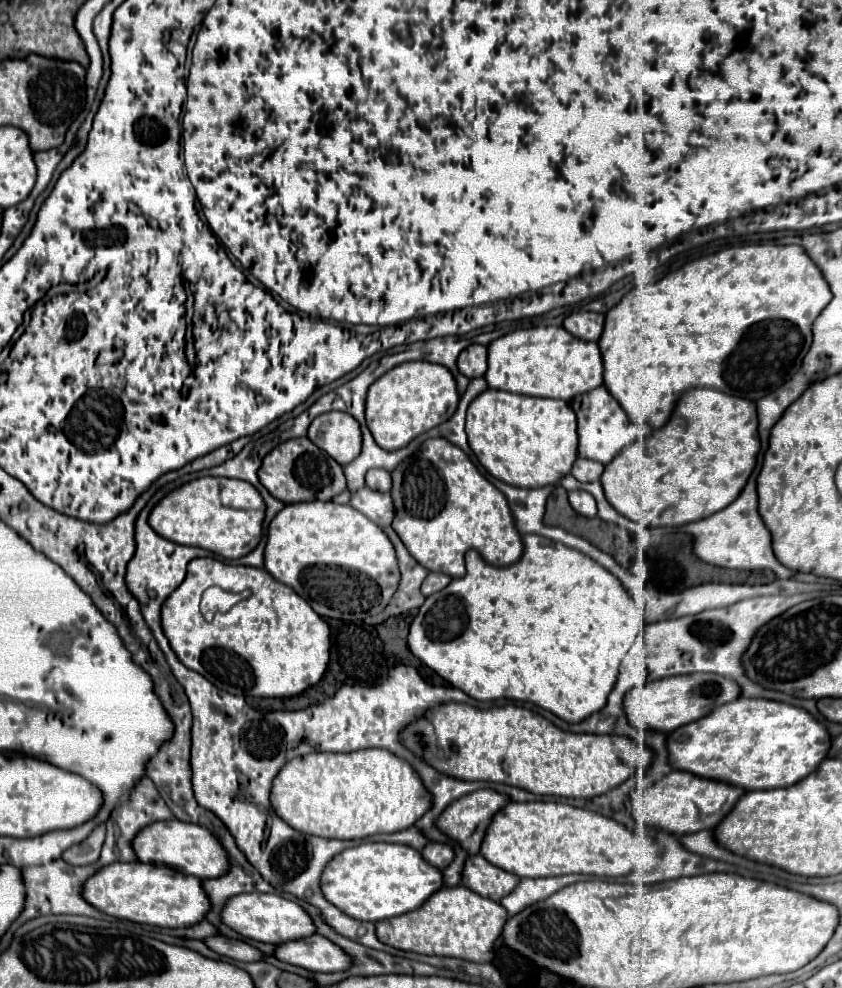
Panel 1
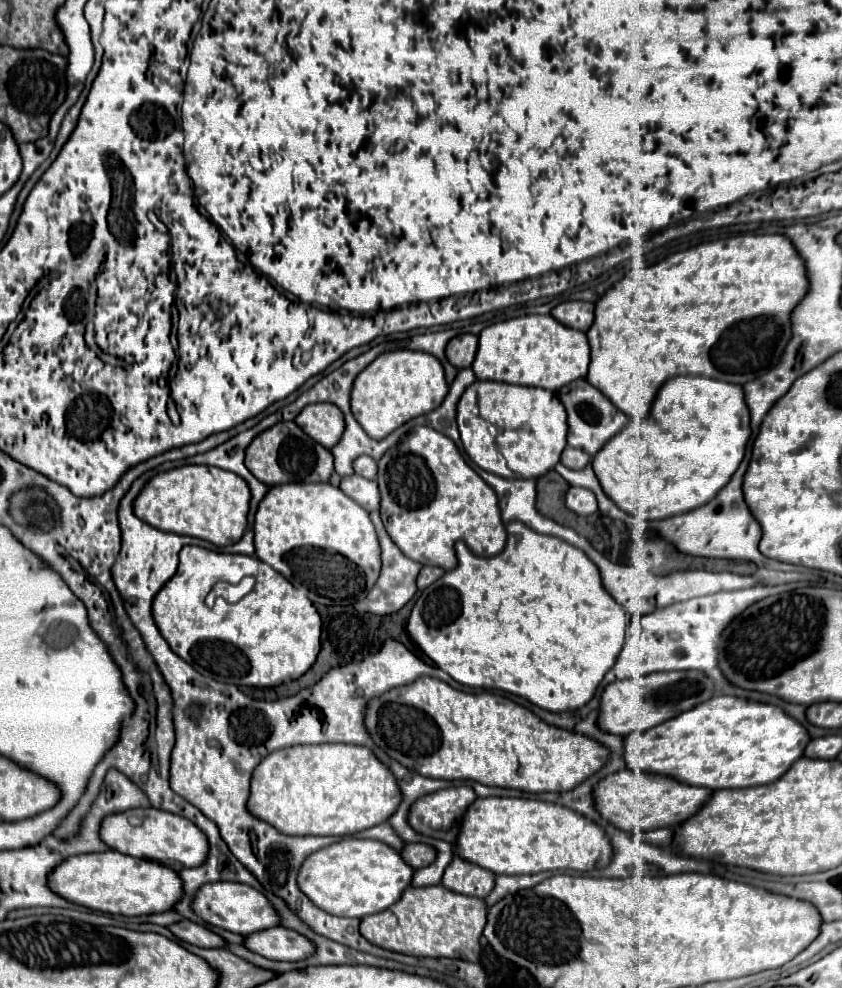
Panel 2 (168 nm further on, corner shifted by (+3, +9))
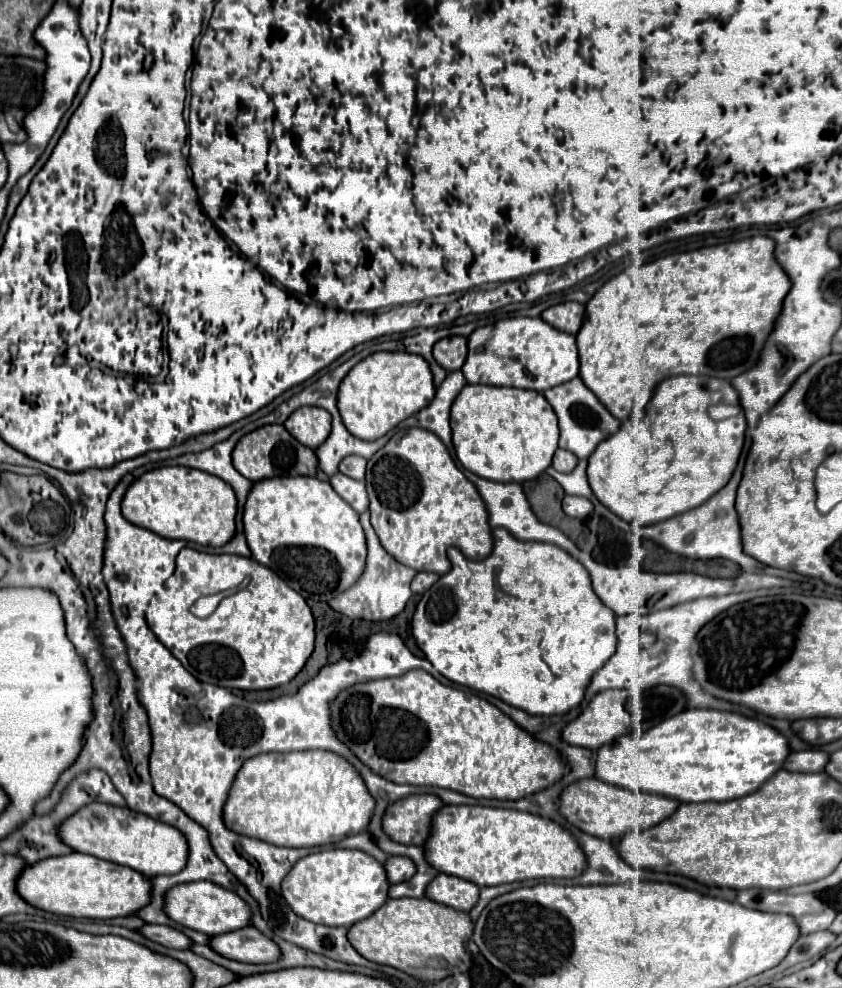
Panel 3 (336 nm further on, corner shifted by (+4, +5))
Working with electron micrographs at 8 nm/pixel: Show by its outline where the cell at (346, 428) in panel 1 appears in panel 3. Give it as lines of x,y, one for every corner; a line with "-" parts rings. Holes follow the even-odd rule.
302,406
284,422
286,430
304,446
316,450
330,436
330,412
314,406

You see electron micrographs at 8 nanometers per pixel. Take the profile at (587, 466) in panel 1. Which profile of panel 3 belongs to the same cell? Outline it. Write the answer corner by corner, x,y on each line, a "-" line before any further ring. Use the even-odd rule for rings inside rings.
556,450
552,466
558,472
572,472
576,468
576,464
578,464
578,458
574,454
570,454
568,450

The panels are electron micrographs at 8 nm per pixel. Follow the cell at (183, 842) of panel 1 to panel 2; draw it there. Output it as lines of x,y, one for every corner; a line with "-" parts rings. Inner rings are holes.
133,808
105,816
99,828
99,838
111,850
153,862
175,860
183,866
199,866
199,862
207,858
207,838
203,838
203,832
199,832
191,820
155,808

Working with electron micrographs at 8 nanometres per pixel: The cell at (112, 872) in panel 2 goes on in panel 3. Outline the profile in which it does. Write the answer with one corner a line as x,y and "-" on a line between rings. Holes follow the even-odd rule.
72,852
28,866
18,878
18,894
32,906
46,912
110,920
118,916
132,916
138,906
146,906
146,898
150,898
150,882
146,882
146,878
148,876
128,866
86,856
82,852

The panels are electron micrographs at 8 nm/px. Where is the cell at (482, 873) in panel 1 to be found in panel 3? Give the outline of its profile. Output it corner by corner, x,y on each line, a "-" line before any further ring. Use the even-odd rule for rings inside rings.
438,874
432,882
430,888
426,888
426,896
430,900
436,900
440,904
452,906
456,910
464,910
470,912
480,896
480,888
474,882
456,878
456,876
446,876
446,874

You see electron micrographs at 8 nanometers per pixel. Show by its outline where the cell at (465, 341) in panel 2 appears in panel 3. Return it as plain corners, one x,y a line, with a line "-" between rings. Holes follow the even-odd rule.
448,336
436,342
434,346
436,362
448,372
460,370
466,362
466,354
468,354
468,340
464,336

